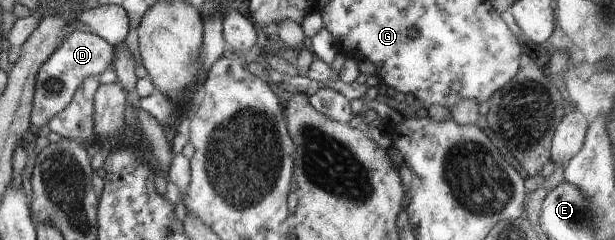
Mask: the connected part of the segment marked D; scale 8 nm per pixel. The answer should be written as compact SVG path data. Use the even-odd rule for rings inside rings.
M74 31L54 55L40 68L36 78L35 102L31 113L34 125L41 129L72 103L87 77L97 77L115 63L115 46L94 32Z

